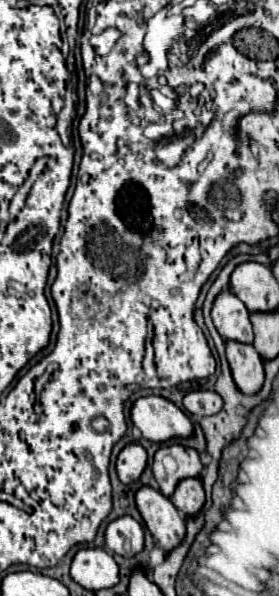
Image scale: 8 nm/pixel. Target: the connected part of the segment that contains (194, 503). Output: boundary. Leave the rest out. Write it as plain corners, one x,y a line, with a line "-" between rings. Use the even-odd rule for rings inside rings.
186,478
178,484
174,496
170,498
172,504
186,516
186,518
194,518
200,514
206,496
204,496
204,488
202,482
198,478

